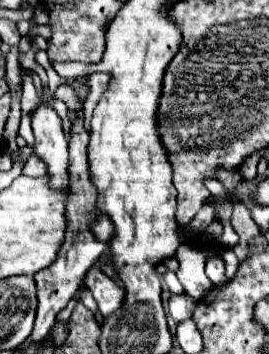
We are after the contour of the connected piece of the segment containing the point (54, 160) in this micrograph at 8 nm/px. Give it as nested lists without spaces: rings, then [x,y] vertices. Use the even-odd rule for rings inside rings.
[[[46,102],[32,112],[34,154],[46,162],[50,188],[68,184],[68,140],[62,130],[62,120]]]

